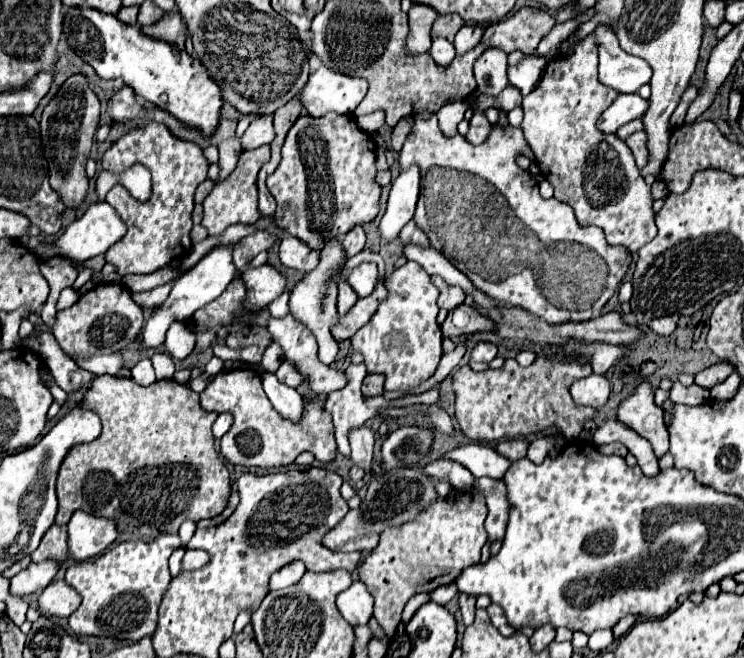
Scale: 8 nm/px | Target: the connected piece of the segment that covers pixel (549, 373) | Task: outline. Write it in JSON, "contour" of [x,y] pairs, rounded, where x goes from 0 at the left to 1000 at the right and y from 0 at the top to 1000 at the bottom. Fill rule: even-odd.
{"contour":[[[683,544],[675,559],[637,565],[621,556],[608,571],[613,599],[613,638],[621,657],[642,672],[669,672],[677,666],[712,663],[737,653],[750,653],[761,666],[777,666],[785,641],[801,632],[801,622],[772,617],[766,605],[769,581],[793,571],[793,553],[777,547],[737,547],[720,544],[710,559],[702,559],[691,544]]]}

